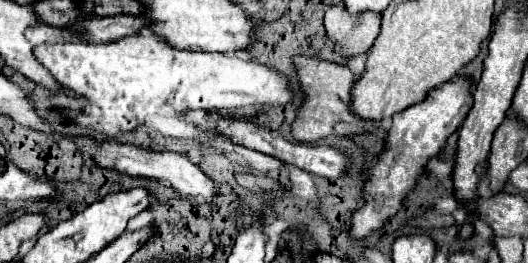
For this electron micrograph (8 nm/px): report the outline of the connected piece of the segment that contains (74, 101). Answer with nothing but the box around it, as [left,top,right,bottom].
[34,32,294,138]

